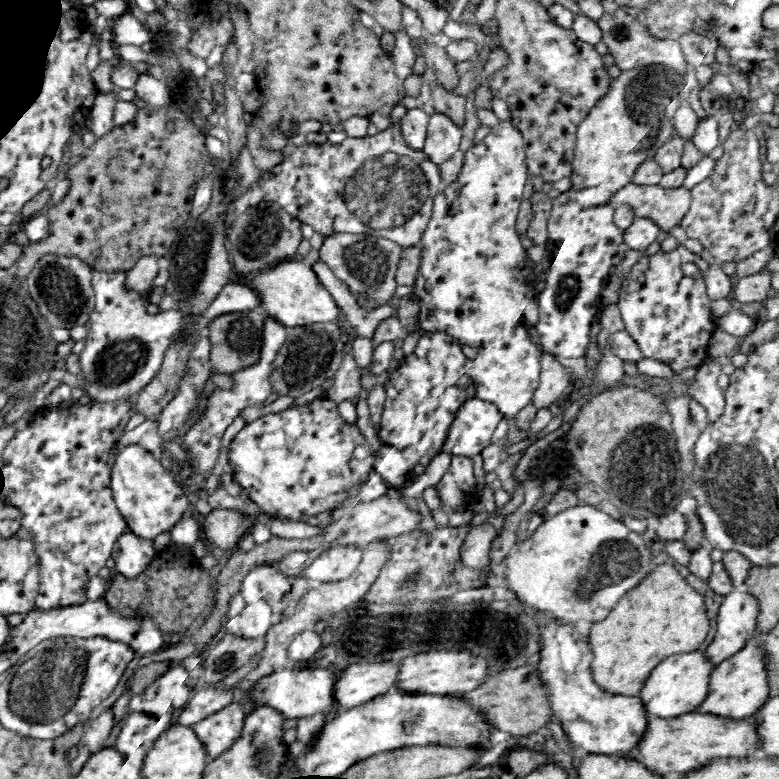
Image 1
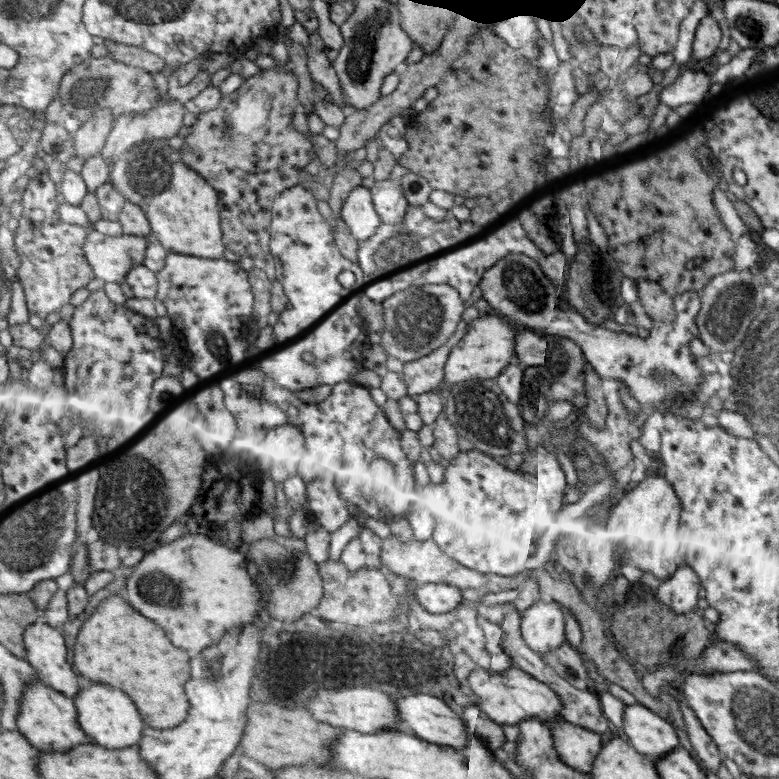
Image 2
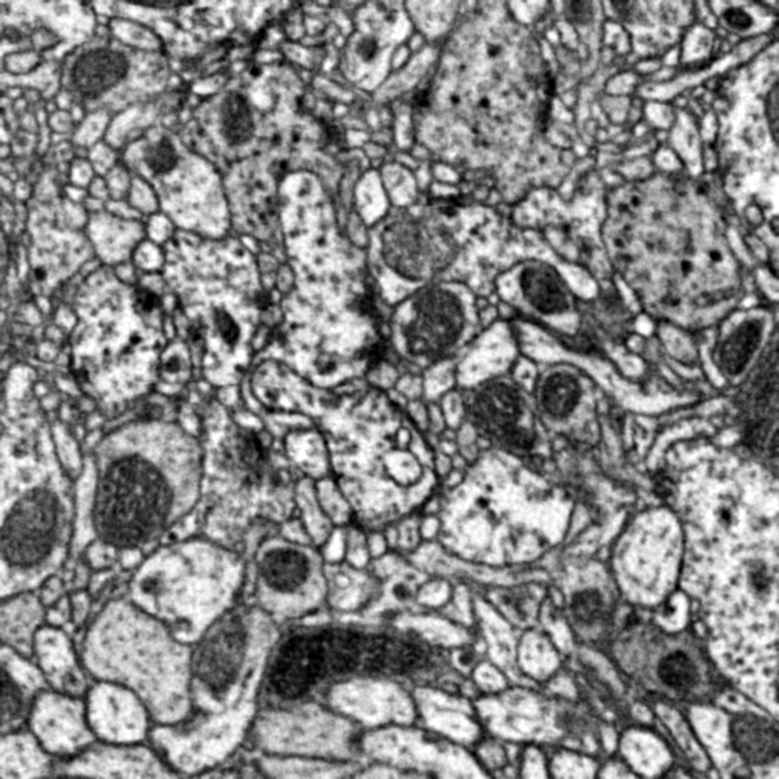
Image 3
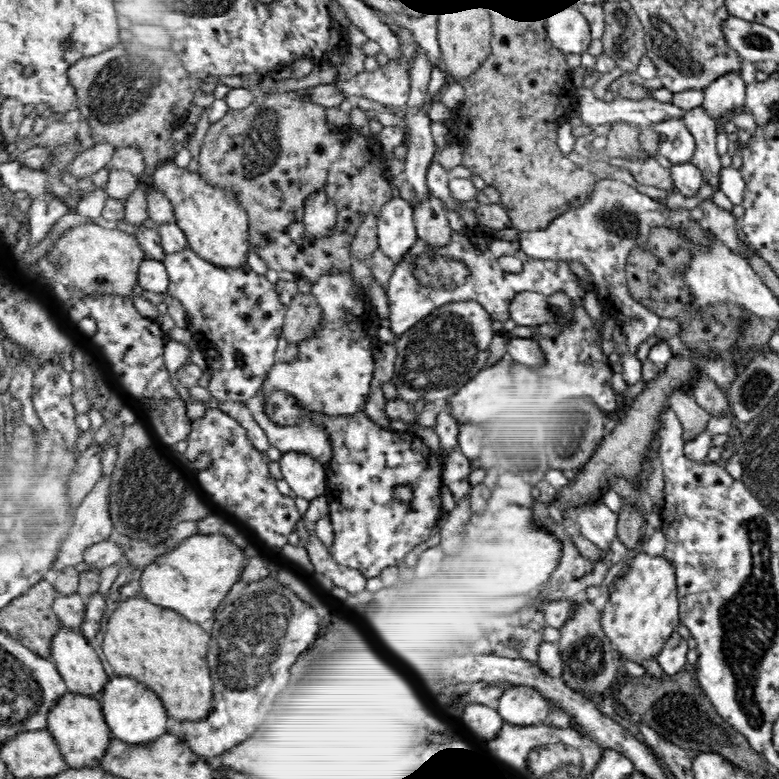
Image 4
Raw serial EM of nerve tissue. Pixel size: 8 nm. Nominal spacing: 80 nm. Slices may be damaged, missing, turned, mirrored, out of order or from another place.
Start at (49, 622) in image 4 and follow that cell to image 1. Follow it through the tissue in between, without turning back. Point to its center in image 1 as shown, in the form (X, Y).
(774, 599)

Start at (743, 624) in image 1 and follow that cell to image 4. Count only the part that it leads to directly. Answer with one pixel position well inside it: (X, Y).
(71, 652)

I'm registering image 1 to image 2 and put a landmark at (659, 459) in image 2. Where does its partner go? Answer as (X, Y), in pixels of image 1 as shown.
(134, 433)

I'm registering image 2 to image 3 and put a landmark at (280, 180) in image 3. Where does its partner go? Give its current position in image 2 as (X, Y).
(272, 200)

